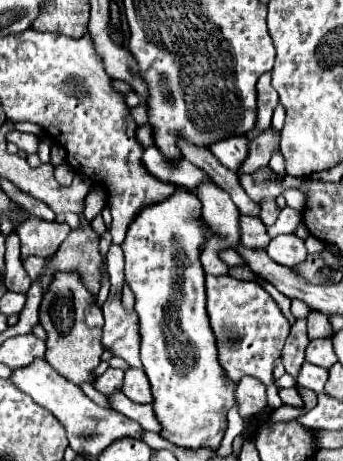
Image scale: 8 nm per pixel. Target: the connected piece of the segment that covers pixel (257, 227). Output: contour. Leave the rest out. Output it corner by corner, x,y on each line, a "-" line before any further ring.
240,215
240,241
250,249
266,249
270,237
266,235
266,225
260,219

